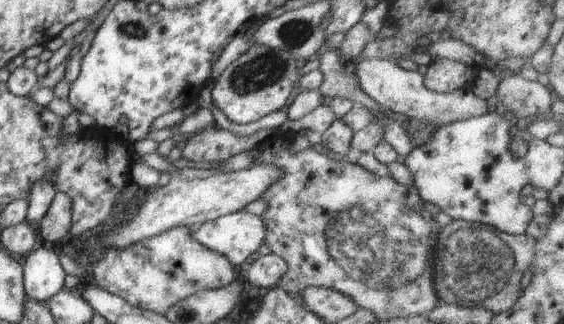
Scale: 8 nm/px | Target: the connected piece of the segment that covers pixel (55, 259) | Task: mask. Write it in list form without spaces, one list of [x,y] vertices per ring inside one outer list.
[[[41,246],[37,250],[32,250],[27,256],[22,258],[24,287],[27,297],[45,303],[49,297],[57,294],[65,288],[65,270],[61,267],[57,247],[44,248]]]

